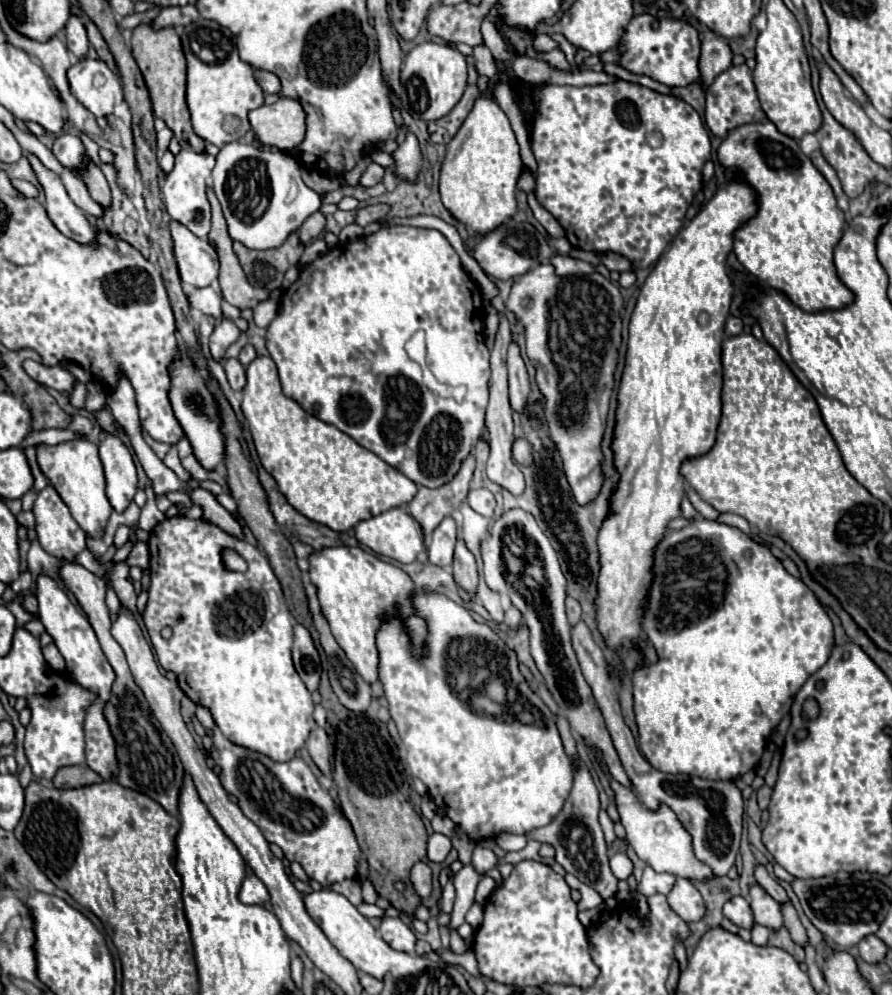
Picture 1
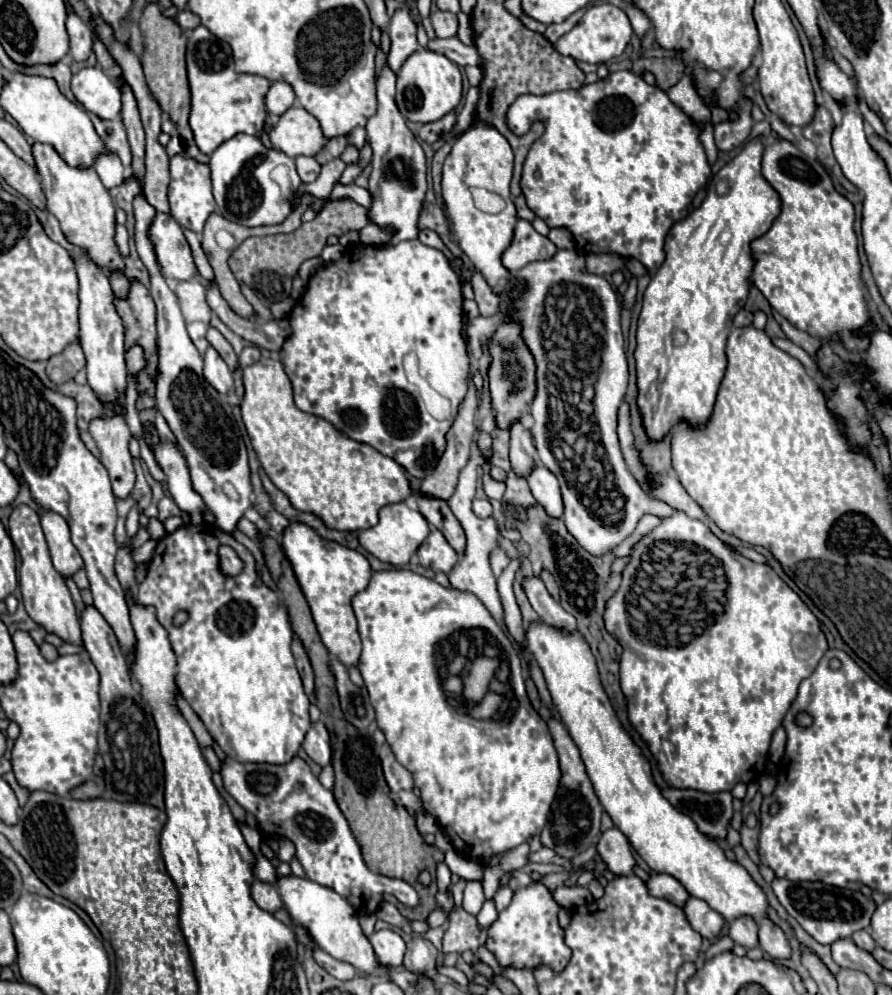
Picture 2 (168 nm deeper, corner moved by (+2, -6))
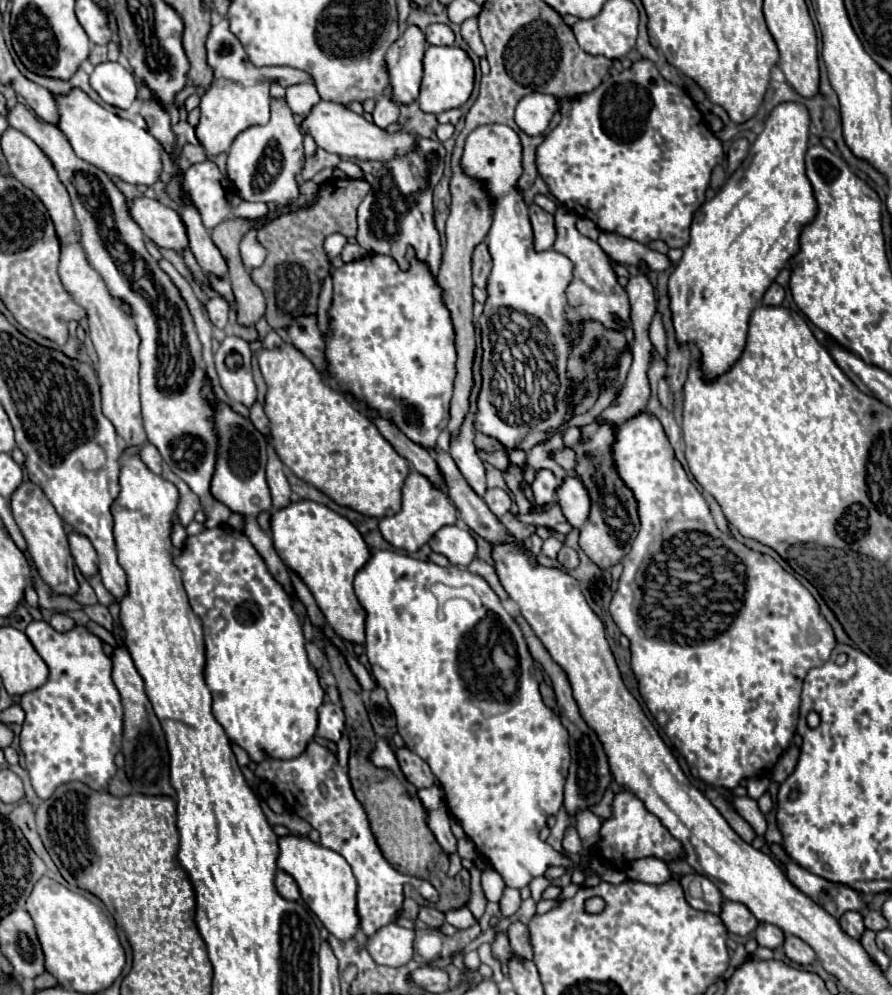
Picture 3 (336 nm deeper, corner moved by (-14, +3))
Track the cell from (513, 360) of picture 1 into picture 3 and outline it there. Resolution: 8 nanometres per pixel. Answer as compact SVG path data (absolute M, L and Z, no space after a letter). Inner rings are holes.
M538 469L536 477L534 477L534 483L530 487L532 487L536 503L544 505L544 503L554 501L558 481L556 481L556 475L550 469Z

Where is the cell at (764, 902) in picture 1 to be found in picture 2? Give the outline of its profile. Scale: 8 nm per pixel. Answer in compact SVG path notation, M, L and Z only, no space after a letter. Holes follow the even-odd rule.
M764 920L764 924L758 924L758 928L760 928L760 948L766 954L780 960L790 958L790 944L780 926L776 926L772 920Z

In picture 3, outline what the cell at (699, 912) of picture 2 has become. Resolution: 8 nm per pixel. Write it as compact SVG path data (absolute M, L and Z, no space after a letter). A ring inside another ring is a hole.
M724 901L724 911L720 913L720 919L730 933L740 937L750 935L758 925L758 919L748 911L748 907L734 901Z

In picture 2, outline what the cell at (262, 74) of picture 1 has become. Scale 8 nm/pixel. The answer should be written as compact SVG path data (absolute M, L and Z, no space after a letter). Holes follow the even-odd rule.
M272 82L268 96L266 96L266 108L270 114L282 116L290 106L294 106L296 94L290 84L286 82Z

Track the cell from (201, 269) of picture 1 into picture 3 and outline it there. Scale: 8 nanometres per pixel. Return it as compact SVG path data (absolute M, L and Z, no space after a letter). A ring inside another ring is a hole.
M148 197L130 201L130 213L142 227L144 235L150 237L160 249L184 251L188 249L188 235L184 235L184 221L180 213Z

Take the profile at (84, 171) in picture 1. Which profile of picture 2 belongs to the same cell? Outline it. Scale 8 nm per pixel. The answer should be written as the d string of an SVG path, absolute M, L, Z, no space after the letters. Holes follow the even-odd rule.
M116 226L116 244L120 248L120 252L124 256L130 256L130 250L128 250L128 232L124 226Z

